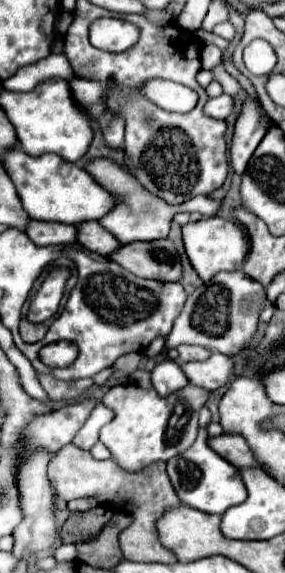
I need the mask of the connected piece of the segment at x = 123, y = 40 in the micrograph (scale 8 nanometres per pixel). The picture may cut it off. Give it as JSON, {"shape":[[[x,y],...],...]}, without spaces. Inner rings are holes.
{"shape":[[[98,18],[90,24],[90,44],[109,52],[123,52],[138,40],[138,28],[116,18]]]}

